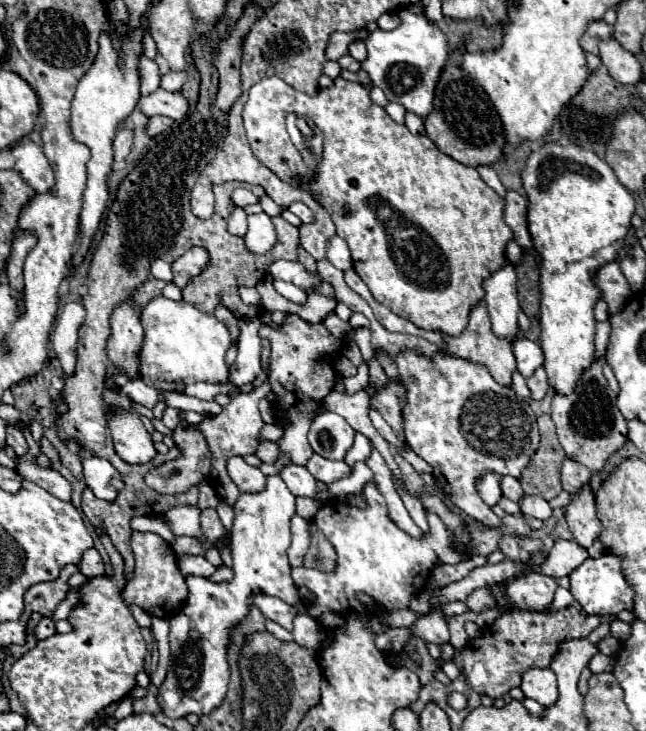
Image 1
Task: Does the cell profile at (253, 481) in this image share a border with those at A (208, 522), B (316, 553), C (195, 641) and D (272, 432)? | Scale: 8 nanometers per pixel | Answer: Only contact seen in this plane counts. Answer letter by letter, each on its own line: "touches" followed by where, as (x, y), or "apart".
A: apart
B: apart
C: touches (257, 491)
D: apart

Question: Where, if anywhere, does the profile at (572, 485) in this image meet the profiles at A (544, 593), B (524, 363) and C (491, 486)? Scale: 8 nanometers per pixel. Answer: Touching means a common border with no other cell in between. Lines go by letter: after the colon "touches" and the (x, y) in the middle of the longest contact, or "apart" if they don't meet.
A: apart
B: apart
C: apart

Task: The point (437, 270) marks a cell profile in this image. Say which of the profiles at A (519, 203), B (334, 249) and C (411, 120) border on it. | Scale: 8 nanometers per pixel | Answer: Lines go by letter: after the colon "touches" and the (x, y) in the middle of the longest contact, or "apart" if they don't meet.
A: touches (505, 221)
B: touches (348, 248)
C: touches (410, 131)

